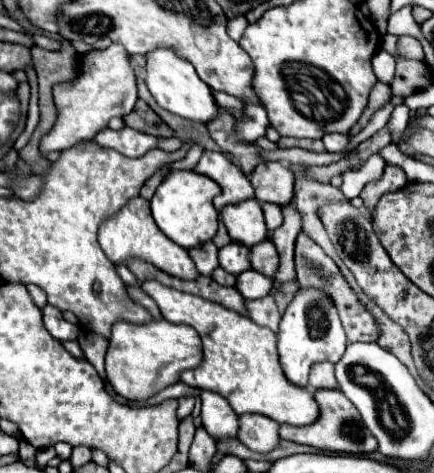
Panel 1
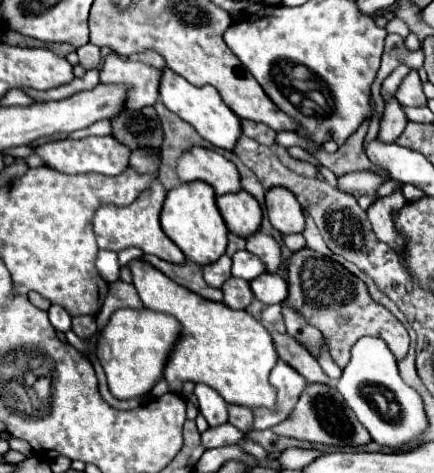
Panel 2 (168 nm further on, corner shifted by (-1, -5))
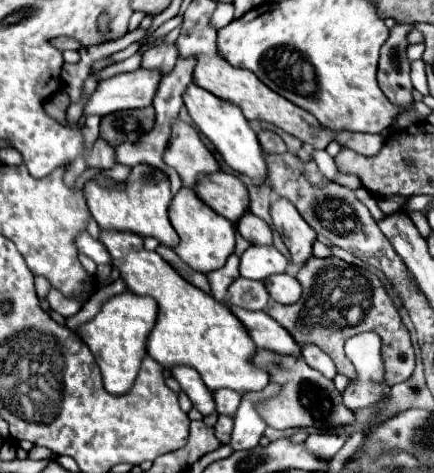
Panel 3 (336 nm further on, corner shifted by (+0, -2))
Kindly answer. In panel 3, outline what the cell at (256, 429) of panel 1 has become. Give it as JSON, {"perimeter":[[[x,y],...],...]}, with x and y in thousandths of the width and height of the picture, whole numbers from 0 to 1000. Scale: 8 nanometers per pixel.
{"perimeter":[[[509,822],[509,827],[491,827],[491,844],[495,844],[495,860],[505,873],[541,877],[551,848],[555,848],[555,835],[532,822]]]}

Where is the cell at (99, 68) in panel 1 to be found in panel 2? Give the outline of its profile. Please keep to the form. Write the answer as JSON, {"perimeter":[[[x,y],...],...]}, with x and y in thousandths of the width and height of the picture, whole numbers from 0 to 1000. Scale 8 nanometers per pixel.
{"perimeter":[[[253,110],[240,123],[230,148],[235,178],[281,178],[290,182],[290,211],[281,233],[323,233],[350,224],[364,211],[369,148],[355,148],[327,131],[281,127],[267,110]]]}

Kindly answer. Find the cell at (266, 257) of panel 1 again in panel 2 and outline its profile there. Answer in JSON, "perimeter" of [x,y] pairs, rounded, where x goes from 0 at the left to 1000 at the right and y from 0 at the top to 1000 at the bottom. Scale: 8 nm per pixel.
{"perimeter":[[[604,490],[576,499],[571,512],[567,512],[567,529],[581,533],[585,541],[604,545],[604,554],[613,562],[613,575],[631,579],[641,571],[645,550],[650,550],[645,545],[645,516],[627,499],[604,495]]]}

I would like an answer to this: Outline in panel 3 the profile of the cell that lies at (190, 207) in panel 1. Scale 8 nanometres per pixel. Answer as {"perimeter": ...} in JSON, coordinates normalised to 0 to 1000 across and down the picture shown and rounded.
{"perimeter":[[[417,395],[417,404],[399,416],[389,433],[389,463],[417,501],[412,518],[403,522],[403,535],[449,573],[482,577],[482,573],[509,569],[523,543],[541,531],[541,476],[528,463],[495,450],[486,438],[477,438],[445,408],[445,400]]]}

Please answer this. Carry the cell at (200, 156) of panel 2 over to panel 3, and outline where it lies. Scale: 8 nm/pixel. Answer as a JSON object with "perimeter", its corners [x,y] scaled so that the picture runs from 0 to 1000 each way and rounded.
{"perimeter":[[[412,247],[394,260],[394,285],[376,336],[412,366],[422,395],[445,395],[459,366],[505,362],[491,323],[468,307],[449,268],[422,260]]]}

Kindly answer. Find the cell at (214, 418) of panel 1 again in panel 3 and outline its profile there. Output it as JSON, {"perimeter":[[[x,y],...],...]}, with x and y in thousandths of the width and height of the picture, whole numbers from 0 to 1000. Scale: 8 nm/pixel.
{"perimeter":[[[408,772],[408,776],[394,776],[389,784],[394,784],[394,797],[408,801],[417,822],[431,831],[431,839],[440,844],[440,852],[454,869],[463,869],[468,877],[486,877],[495,869],[491,835],[472,818],[472,810],[463,805],[463,797],[449,780],[426,776],[426,772]]]}

